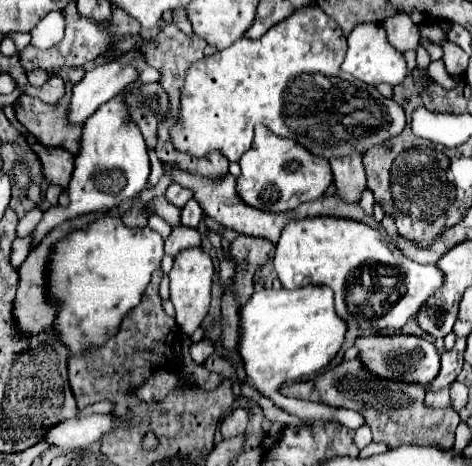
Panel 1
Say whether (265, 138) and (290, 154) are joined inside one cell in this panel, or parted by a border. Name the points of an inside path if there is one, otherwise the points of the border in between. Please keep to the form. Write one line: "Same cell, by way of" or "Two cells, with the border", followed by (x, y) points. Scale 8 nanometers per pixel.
Same cell, by way of (277, 152)

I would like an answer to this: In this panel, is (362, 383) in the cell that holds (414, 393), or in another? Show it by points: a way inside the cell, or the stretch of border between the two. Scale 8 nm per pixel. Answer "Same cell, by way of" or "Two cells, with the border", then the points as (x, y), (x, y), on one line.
Same cell, by way of (405, 389)

